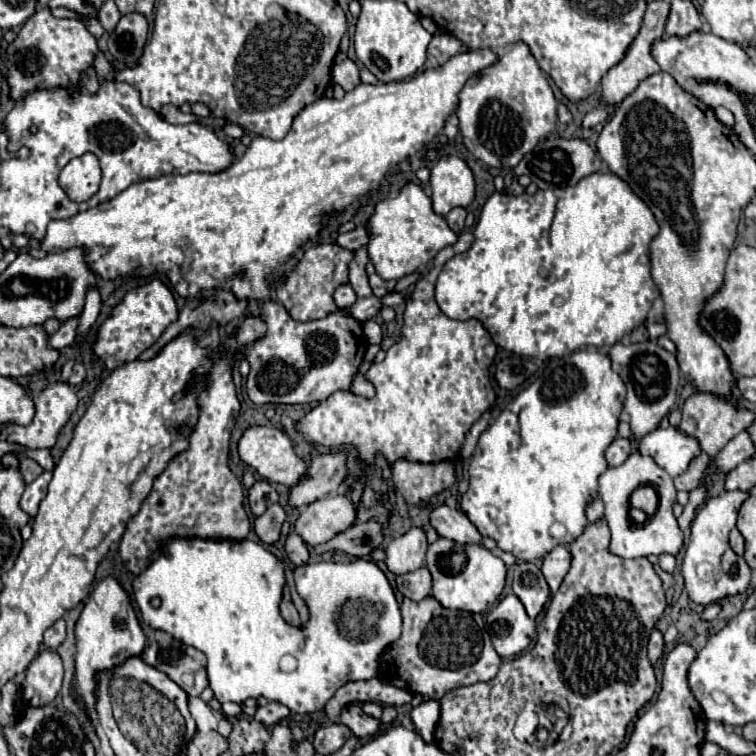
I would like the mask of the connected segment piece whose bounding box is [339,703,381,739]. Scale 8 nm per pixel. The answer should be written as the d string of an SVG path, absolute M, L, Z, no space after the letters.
M351 703L351 705L343 707L339 721L343 725L347 725L353 731L353 735L357 735L359 739L375 735L379 731L379 725L381 725L377 719L363 713L361 703Z

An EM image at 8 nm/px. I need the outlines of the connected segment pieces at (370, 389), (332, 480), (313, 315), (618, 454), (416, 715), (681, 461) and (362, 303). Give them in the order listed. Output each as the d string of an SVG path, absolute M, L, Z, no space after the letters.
M357 375L357 377L355 377L355 381L353 381L353 385L351 385L351 391L353 391L355 395L359 395L359 397L365 397L365 399L371 399L371 397L375 395L375 387L373 387L363 375Z
M329 451L311 461L309 479L295 485L289 493L289 503L303 507L315 499L323 499L329 493L337 493L347 477L347 453Z
M319 243L309 247L287 279L277 285L277 301L285 305L289 315L297 321L315 321L337 309L333 293L339 285L349 283L349 263L355 253L339 247L337 243Z
M617 437L617 439L607 447L607 451L605 451L605 457L607 457L609 467L621 465L621 463L629 457L629 453L631 453L631 443L629 443L629 439L619 439L619 437Z
M423 701L419 707L411 711L411 719L415 723L415 731L427 741L433 741L433 727L439 719L439 703L437 701Z
M657 427L639 441L639 453L651 455L661 469L677 477L685 473L689 461L699 455L699 443L675 427Z
M371 295L371 297L365 297L365 299L357 299L357 303L349 309L345 309L345 313L357 317L359 321L367 321L367 319L379 315L383 309L385 309L385 305L379 301L379 297Z

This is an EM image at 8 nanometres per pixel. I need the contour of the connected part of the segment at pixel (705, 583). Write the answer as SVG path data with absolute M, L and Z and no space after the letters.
M727 491L721 497L709 497L693 519L691 539L683 557L681 573L685 577L685 589L691 601L699 605L713 605L727 597L743 595L751 585L749 565L745 563L743 557L737 557L733 551L729 551L729 541L727 541L731 529L735 529L737 513L747 497L749 497L747 491Z

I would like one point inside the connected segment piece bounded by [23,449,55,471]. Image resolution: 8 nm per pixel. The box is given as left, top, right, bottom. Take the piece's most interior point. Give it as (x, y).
(44, 458)

